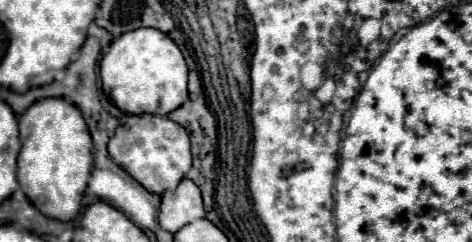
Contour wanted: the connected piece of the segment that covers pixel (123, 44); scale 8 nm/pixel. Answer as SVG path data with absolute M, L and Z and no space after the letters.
M133 30L121 34L99 62L103 92L125 114L167 116L187 98L187 64L177 44L159 30Z

